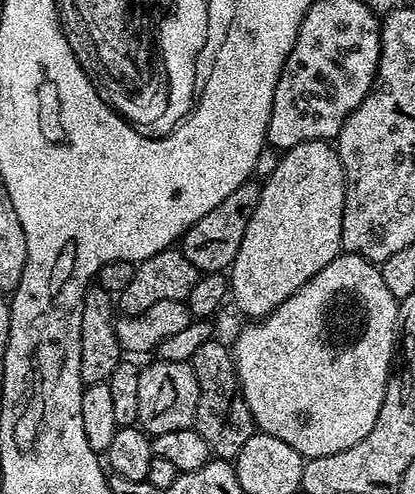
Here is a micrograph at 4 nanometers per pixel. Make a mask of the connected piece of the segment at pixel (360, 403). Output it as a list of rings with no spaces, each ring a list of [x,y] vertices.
[[[343,251],[339,256],[334,257],[324,269],[317,271],[317,275],[309,279],[309,283],[305,283],[293,296],[285,299],[285,303],[281,303],[268,317],[247,323],[247,326],[235,337],[233,356],[235,370],[239,376],[239,387],[243,391],[245,403],[249,403],[249,411],[255,420],[256,430],[281,439],[281,443],[289,443],[289,447],[293,447],[293,451],[297,451],[305,459],[337,455],[353,447],[353,443],[361,443],[361,439],[365,439],[365,435],[373,431],[373,423],[377,423],[377,415],[385,399],[387,378],[393,365],[393,350],[397,345],[396,319],[397,298],[389,295],[389,287],[385,287],[382,268],[374,261],[366,261],[364,257],[359,257],[355,253]]]

